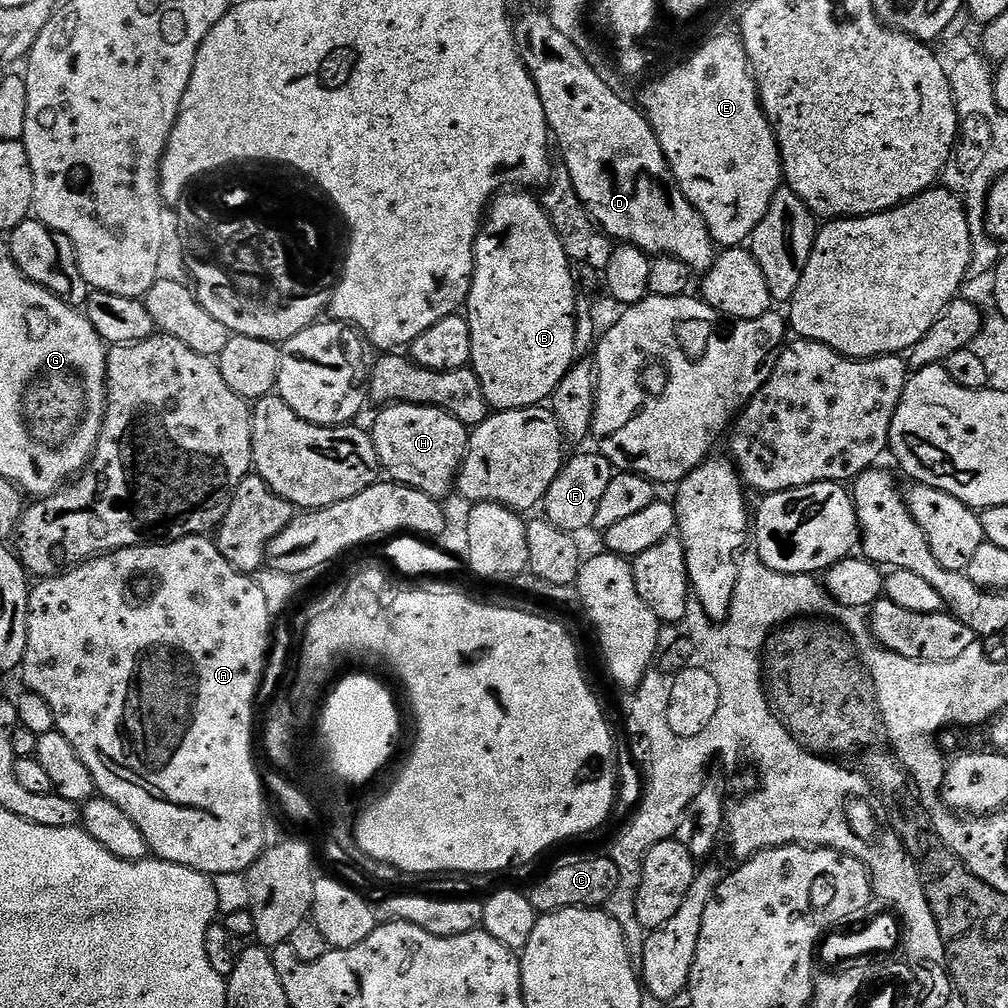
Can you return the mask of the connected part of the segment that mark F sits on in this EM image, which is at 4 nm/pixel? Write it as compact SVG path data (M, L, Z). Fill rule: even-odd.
M599 450L580 452L563 461L559 474L550 482L542 501L543 515L556 527L568 533L580 534L583 528L591 529L594 514L598 514L598 502L602 502L614 475L611 462Z

